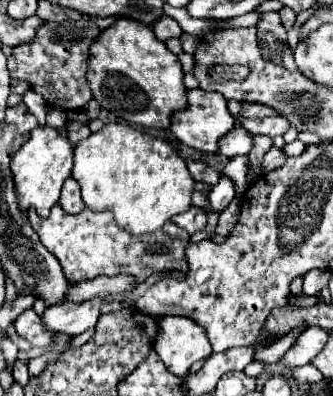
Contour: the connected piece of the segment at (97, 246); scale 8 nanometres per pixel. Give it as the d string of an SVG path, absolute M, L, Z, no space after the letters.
M53 206L49 218L37 216L35 210L29 212L29 222L33 230L39 234L43 246L61 262L63 272L71 284L85 282L89 278L97 278L101 274L105 276L117 276L117 274L131 274L137 278L137 282L143 282L151 274L167 272L167 270L181 270L187 272L185 262L185 246L189 242L189 234L179 228L177 224L169 226L165 224L161 230L153 234L145 234L145 238L133 238L133 234L121 230L113 214L107 210L93 212L85 210L77 216L65 214L61 206Z

